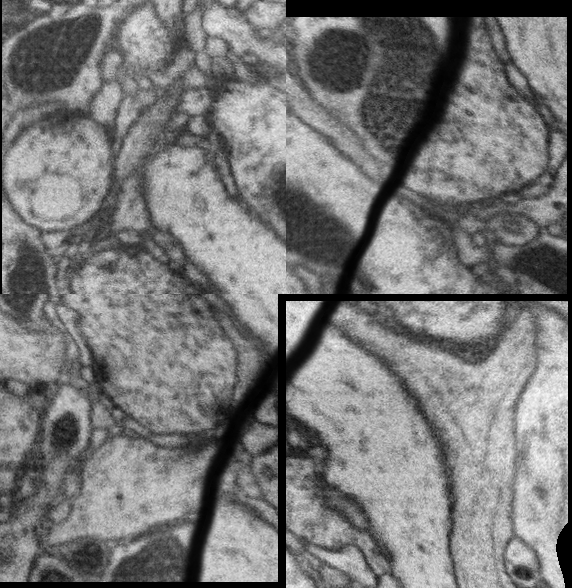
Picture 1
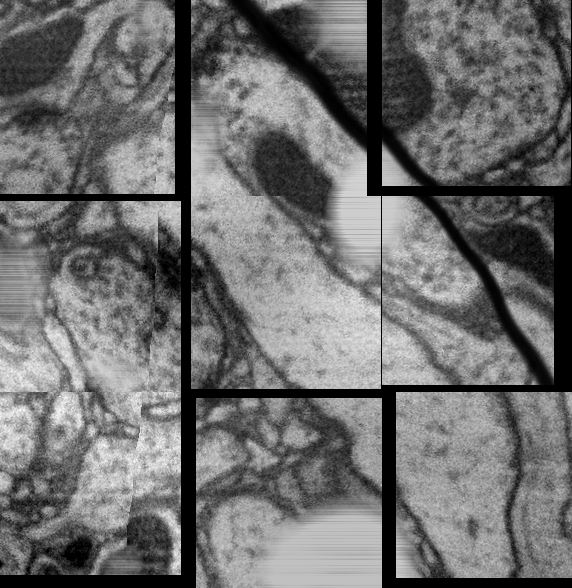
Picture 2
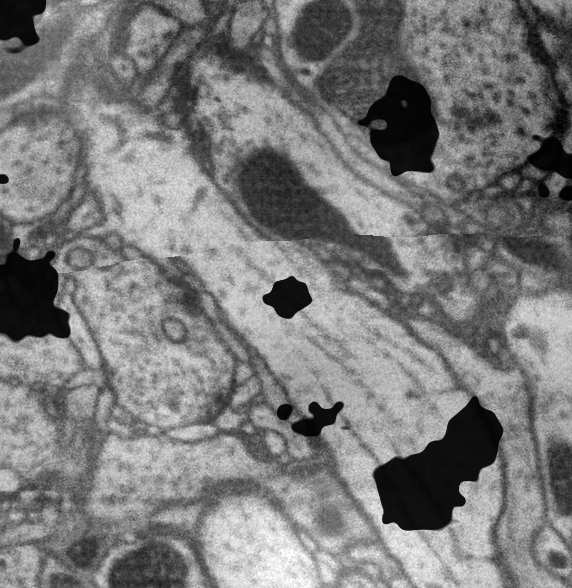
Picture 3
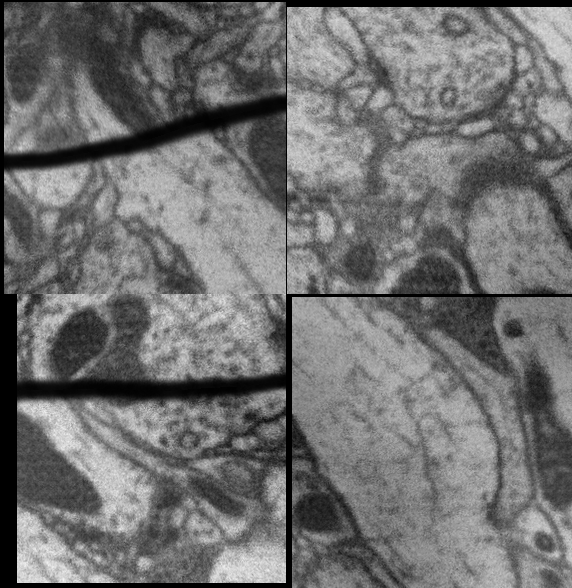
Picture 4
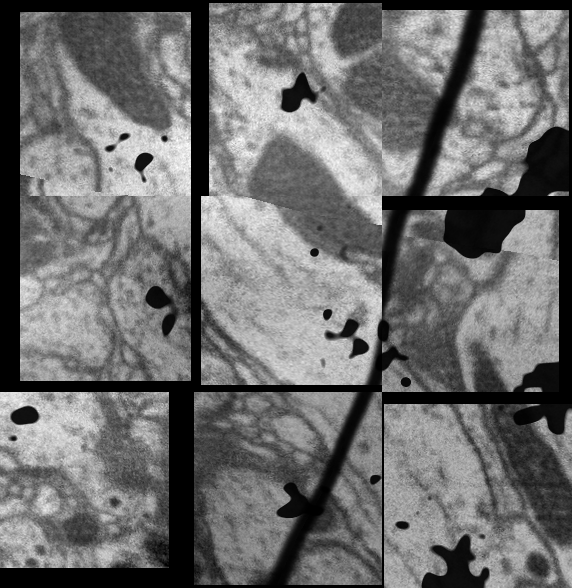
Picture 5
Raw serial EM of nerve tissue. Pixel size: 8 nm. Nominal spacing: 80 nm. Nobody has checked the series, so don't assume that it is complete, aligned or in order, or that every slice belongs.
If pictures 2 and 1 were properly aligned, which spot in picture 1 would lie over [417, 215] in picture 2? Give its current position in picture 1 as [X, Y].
[407, 247]

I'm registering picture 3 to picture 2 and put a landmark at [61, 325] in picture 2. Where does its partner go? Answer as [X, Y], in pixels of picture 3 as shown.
[76, 310]

